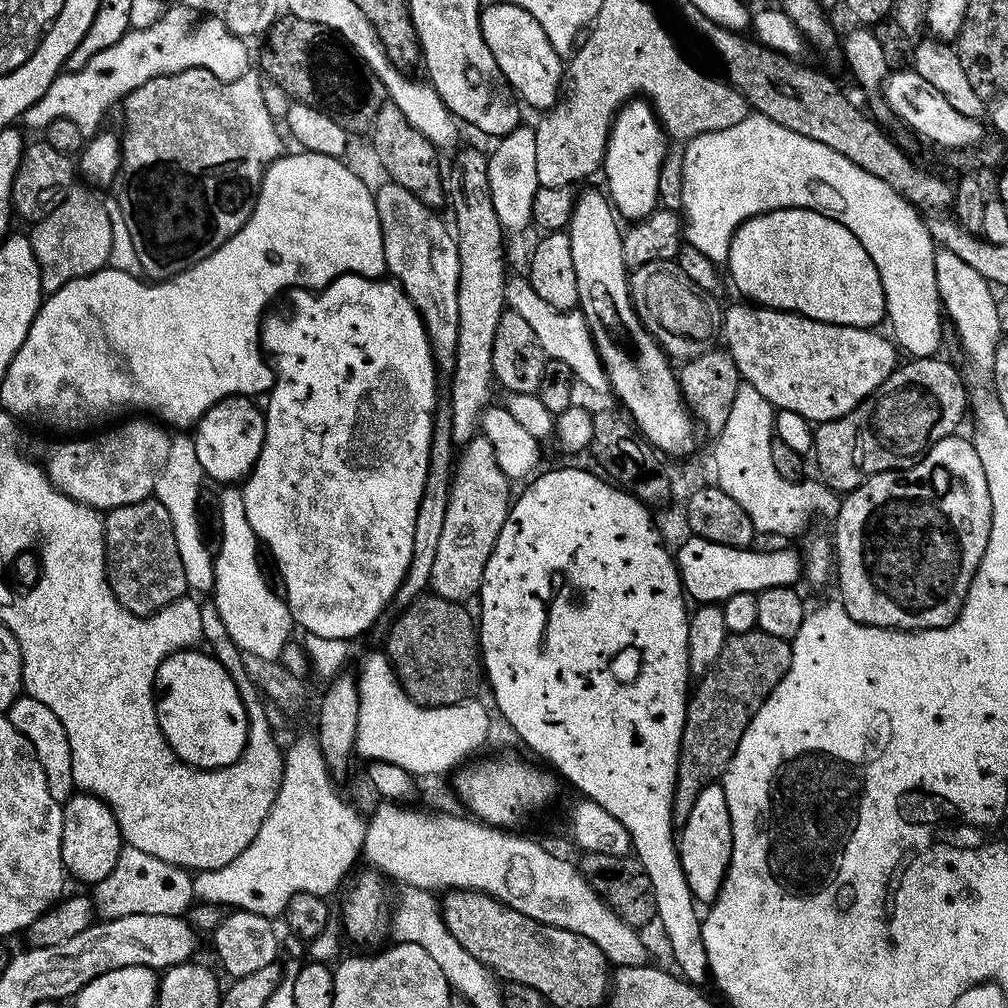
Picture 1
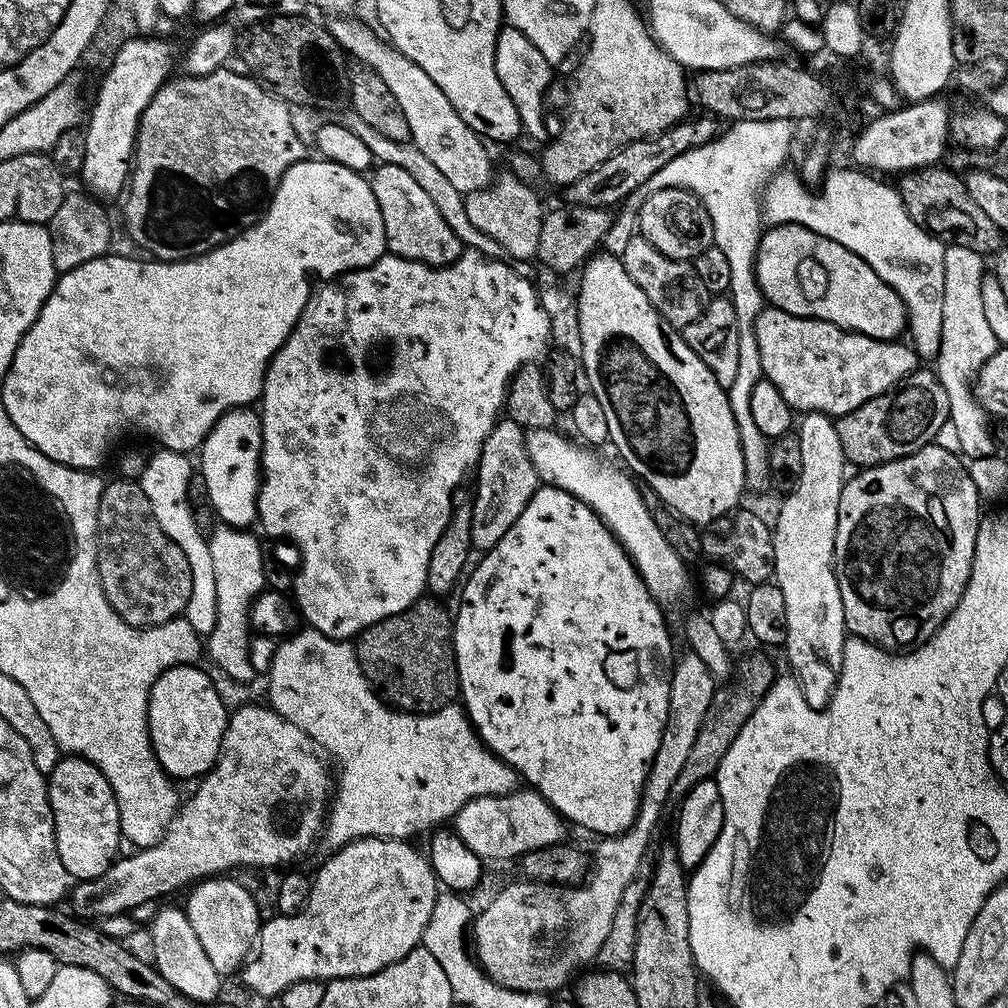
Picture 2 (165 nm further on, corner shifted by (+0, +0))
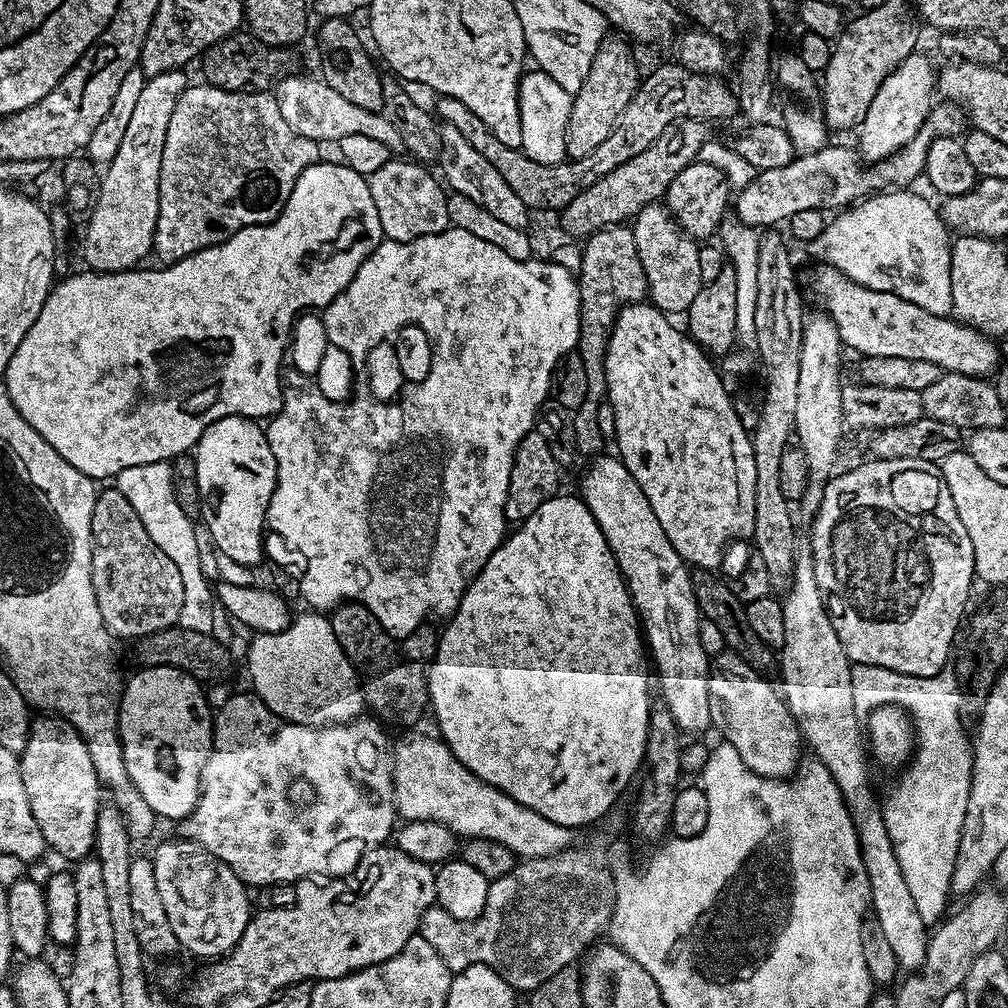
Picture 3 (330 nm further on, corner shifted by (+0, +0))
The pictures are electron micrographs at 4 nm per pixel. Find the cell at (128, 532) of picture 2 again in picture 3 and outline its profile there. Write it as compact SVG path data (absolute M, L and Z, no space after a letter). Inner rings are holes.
M114 486L96 497L92 515L92 585L104 625L113 637L149 636L180 623L182 574L146 534L134 506Z

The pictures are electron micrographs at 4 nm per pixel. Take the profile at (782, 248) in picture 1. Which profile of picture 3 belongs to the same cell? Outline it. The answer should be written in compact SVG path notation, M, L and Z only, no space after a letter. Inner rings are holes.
M827 262L815 265L812 272L812 292L820 299L825 313L832 317L845 349L853 348L861 357L918 358L922 362L934 362L944 372L957 372L967 376L988 378L1001 367L997 341L983 336L977 328L961 324L955 318L930 314L906 298L898 298L893 292L870 290L854 282Z

